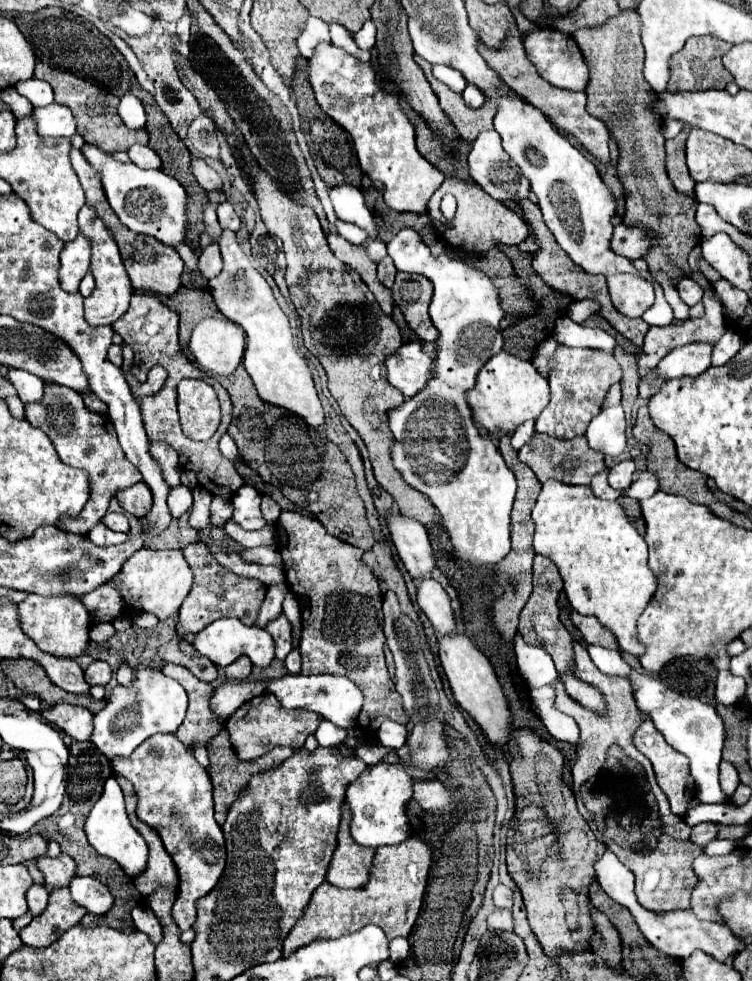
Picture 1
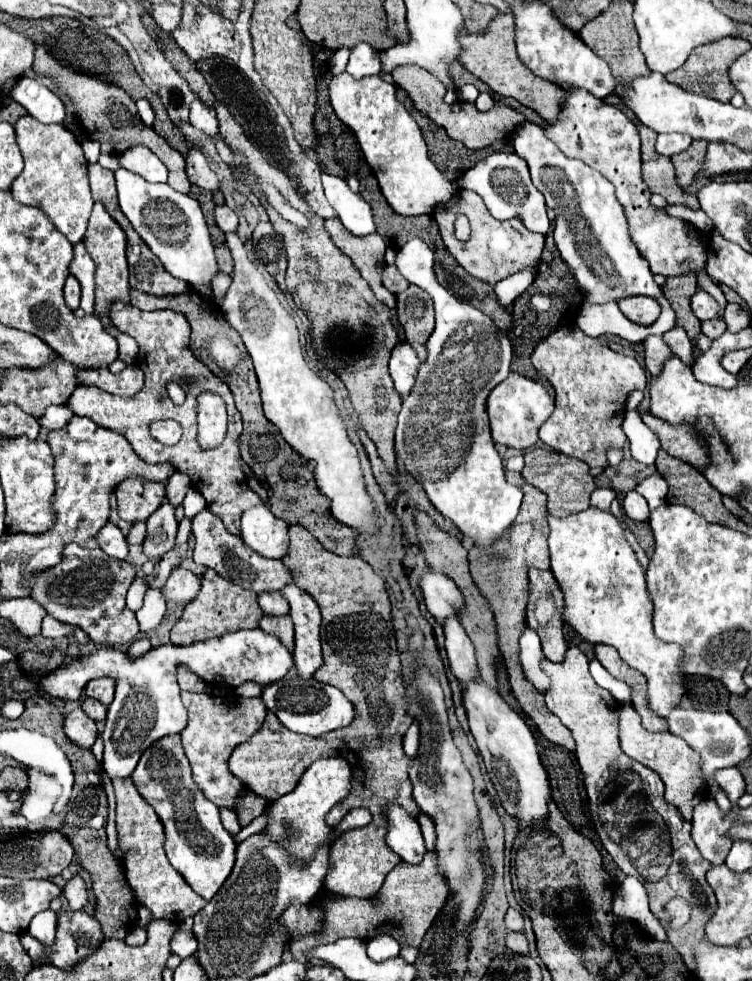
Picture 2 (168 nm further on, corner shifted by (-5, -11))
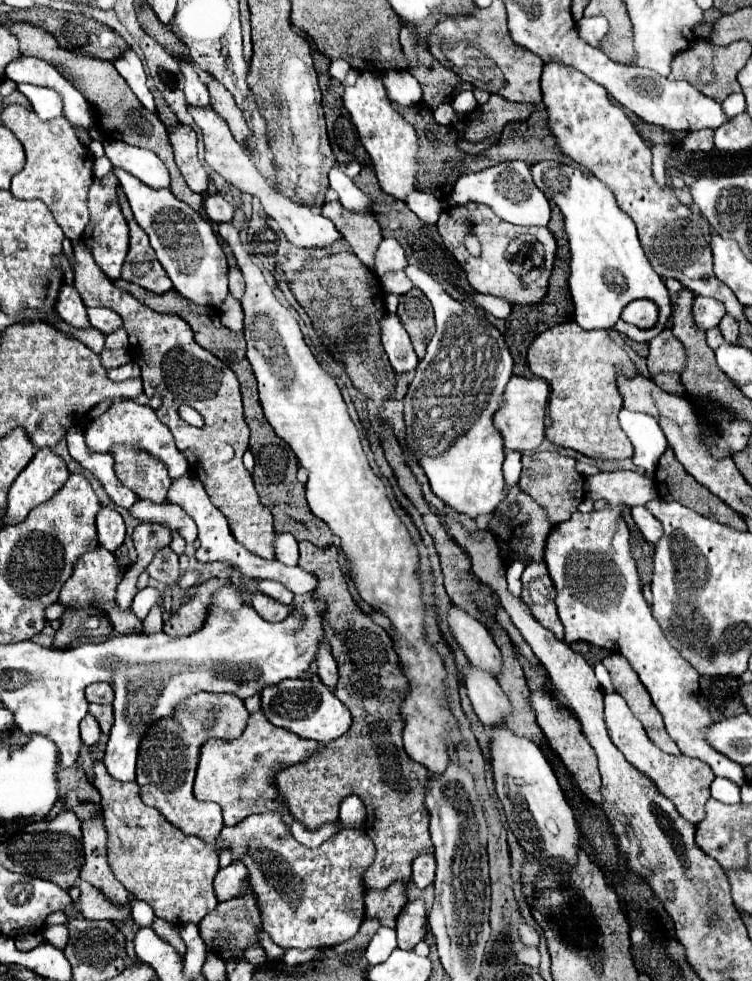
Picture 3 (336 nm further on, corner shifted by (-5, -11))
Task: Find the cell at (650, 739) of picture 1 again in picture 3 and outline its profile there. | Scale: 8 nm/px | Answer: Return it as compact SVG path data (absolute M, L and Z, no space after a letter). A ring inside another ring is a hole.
M605 694L605 722L607 722L613 744L625 754L625 758L637 770L641 770L649 778L653 778L653 782L657 784L661 794L665 794L669 800L673 800L673 804L677 806L677 810L679 810L679 814L683 818L687 818L693 824L699 824L703 820L703 816L705 816L703 806L709 800L709 786L715 780L709 764L705 764L705 762L701 762L697 758L689 758L685 754L673 756L673 754L665 754L663 750L659 750L647 738L641 722L633 716L627 702L619 694Z

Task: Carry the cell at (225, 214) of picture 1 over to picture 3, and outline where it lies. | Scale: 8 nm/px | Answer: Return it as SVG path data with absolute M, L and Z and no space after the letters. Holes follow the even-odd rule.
M213 194L213 196L205 196L203 200L205 204L205 212L209 216L209 220L217 222L217 224L229 224L233 220L233 206L221 196L221 194Z

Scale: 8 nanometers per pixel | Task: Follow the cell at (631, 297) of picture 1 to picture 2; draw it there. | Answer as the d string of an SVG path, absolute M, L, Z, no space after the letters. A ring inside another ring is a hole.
M645 296L623 298L619 300L619 308L631 322L643 324L643 326L653 324L659 316L659 304L653 298L645 298Z

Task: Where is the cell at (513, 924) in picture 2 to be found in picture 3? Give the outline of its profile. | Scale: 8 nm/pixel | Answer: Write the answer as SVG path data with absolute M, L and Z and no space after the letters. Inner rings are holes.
M519 924L519 938L527 946L537 946L537 942L539 942L537 930L533 926L529 926L529 924Z

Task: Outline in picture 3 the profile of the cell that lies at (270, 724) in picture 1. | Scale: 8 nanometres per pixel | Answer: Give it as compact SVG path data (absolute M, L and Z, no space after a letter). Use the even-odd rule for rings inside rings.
M299 542L299 568L311 572L317 576L317 588L313 590L313 598L325 600L325 612L323 612L323 626L325 626L325 640L331 644L331 654L337 660L339 666L339 680L335 686L337 698L349 706L353 724L349 732L345 732L341 738L329 742L323 746L323 750L317 750L307 760L301 760L289 768L283 768L275 776L277 792L281 794L283 802L289 804L289 812L297 822L301 822L305 828L315 830L325 824L337 822L339 816L339 804L347 796L359 796L367 808L367 828L365 834L375 844L375 860L363 874L363 886L373 890L383 890L395 880L403 880L405 876L411 876L411 862L417 856L417 852L433 852L433 844L429 838L429 814L425 810L425 782L427 782L427 768L419 762L413 762L401 742L403 734L403 714L401 706L405 696L409 694L409 684L405 674L401 674L401 662L393 648L393 640L389 634L377 626L353 600L345 574L339 566L339 552L335 546L329 546L325 550L319 550L317 546L309 542Z

